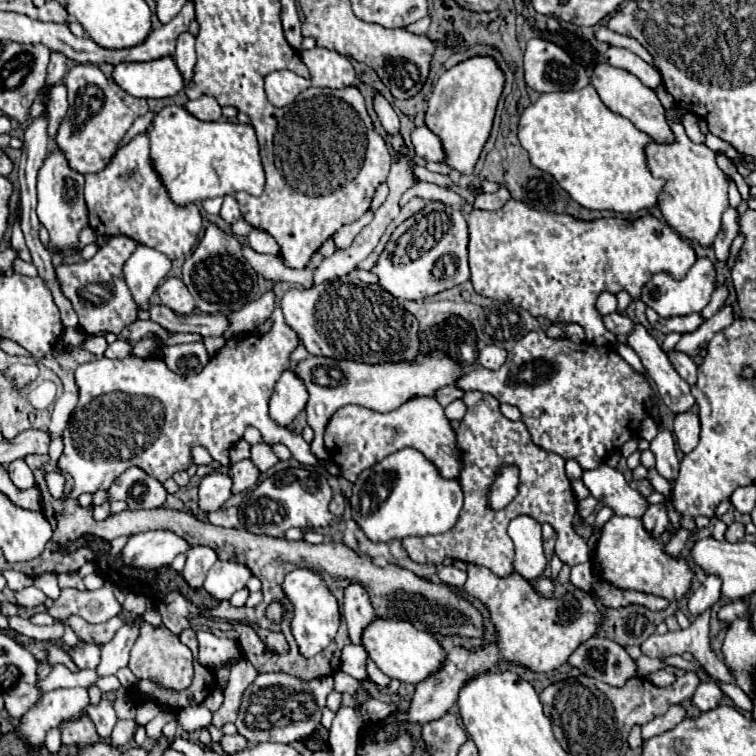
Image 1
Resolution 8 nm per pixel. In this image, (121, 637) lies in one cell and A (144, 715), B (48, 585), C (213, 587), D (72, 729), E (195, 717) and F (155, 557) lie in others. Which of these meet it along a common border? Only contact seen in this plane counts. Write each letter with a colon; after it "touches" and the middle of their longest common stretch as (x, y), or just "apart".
A: apart
B: apart
C: apart
D: apart
E: apart
F: apart

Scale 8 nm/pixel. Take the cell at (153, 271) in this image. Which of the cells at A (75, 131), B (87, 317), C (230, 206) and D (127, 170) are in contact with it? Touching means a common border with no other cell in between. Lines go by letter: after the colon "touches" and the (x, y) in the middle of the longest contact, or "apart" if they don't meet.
A: apart
B: touches (125, 279)
C: apart
D: touches (156, 249)

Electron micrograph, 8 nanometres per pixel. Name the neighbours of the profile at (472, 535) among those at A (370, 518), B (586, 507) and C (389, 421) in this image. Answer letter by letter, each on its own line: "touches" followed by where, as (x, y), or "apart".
A: touches (455, 521)
B: touches (576, 508)
C: touches (459, 454)

